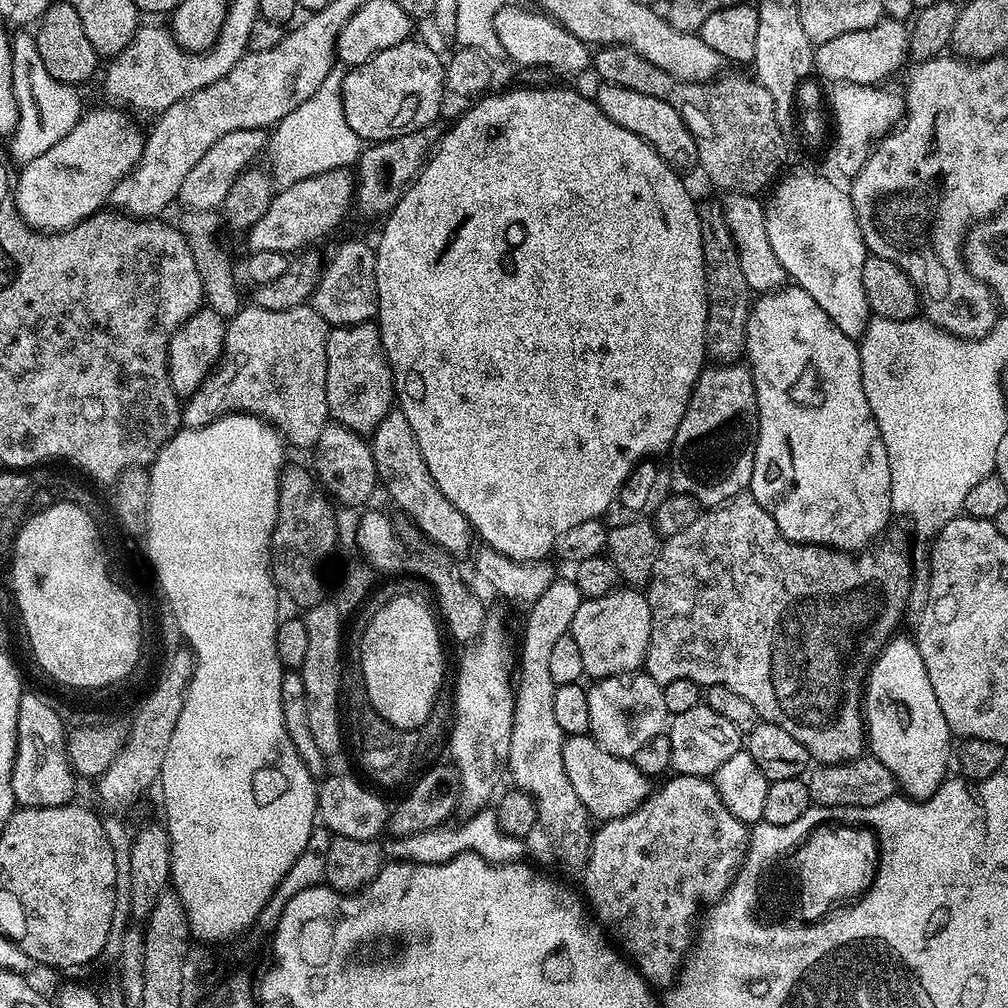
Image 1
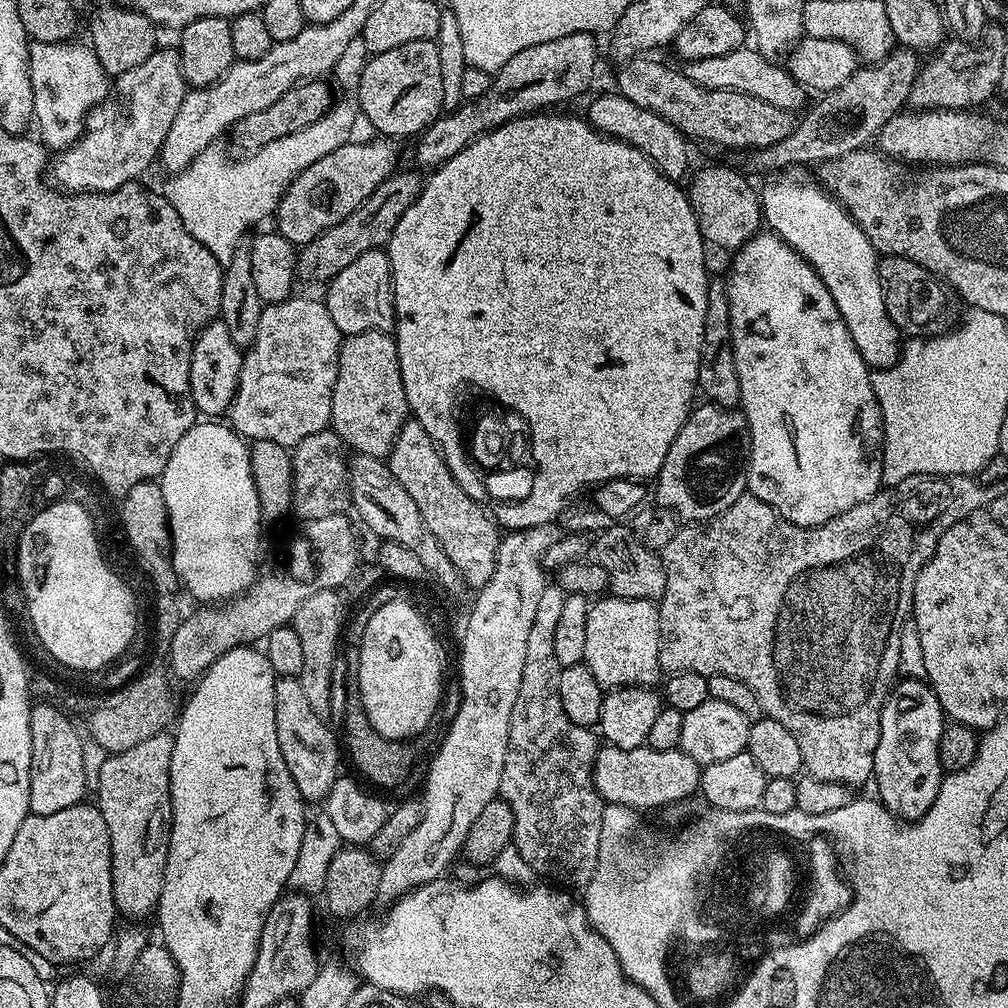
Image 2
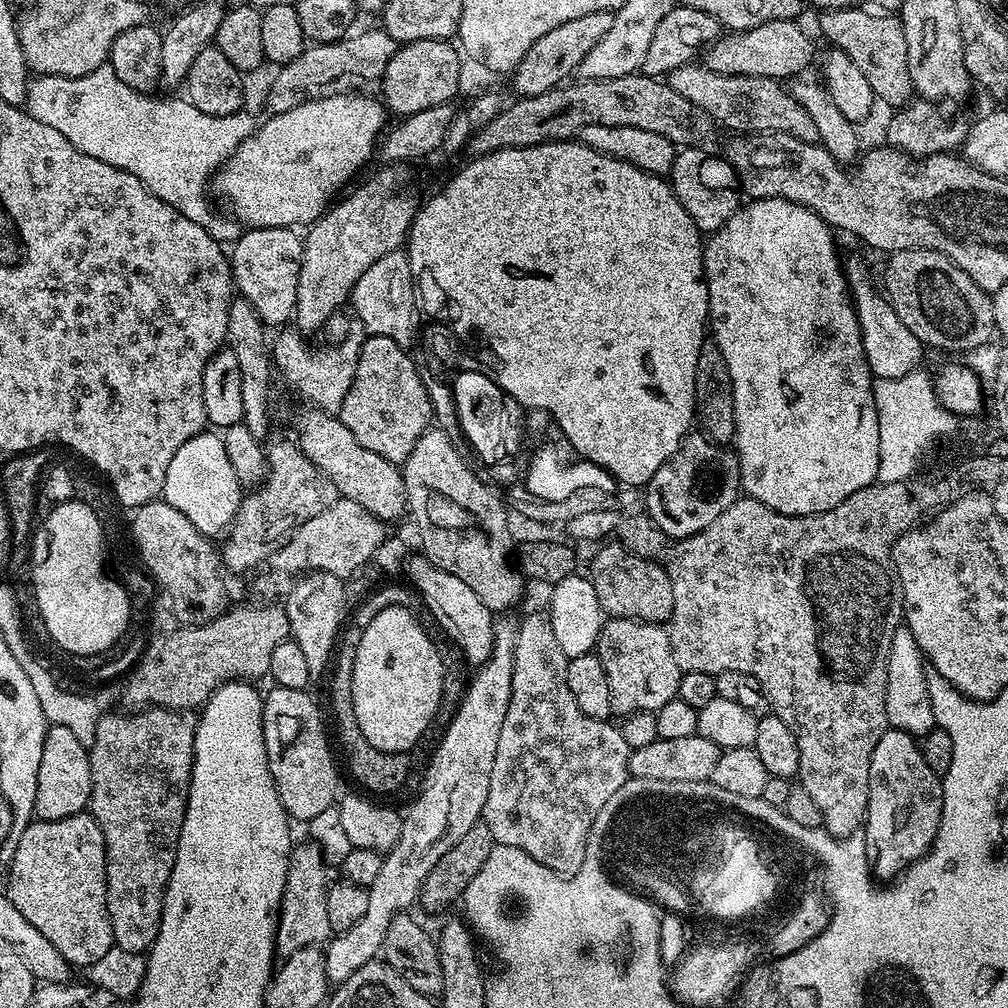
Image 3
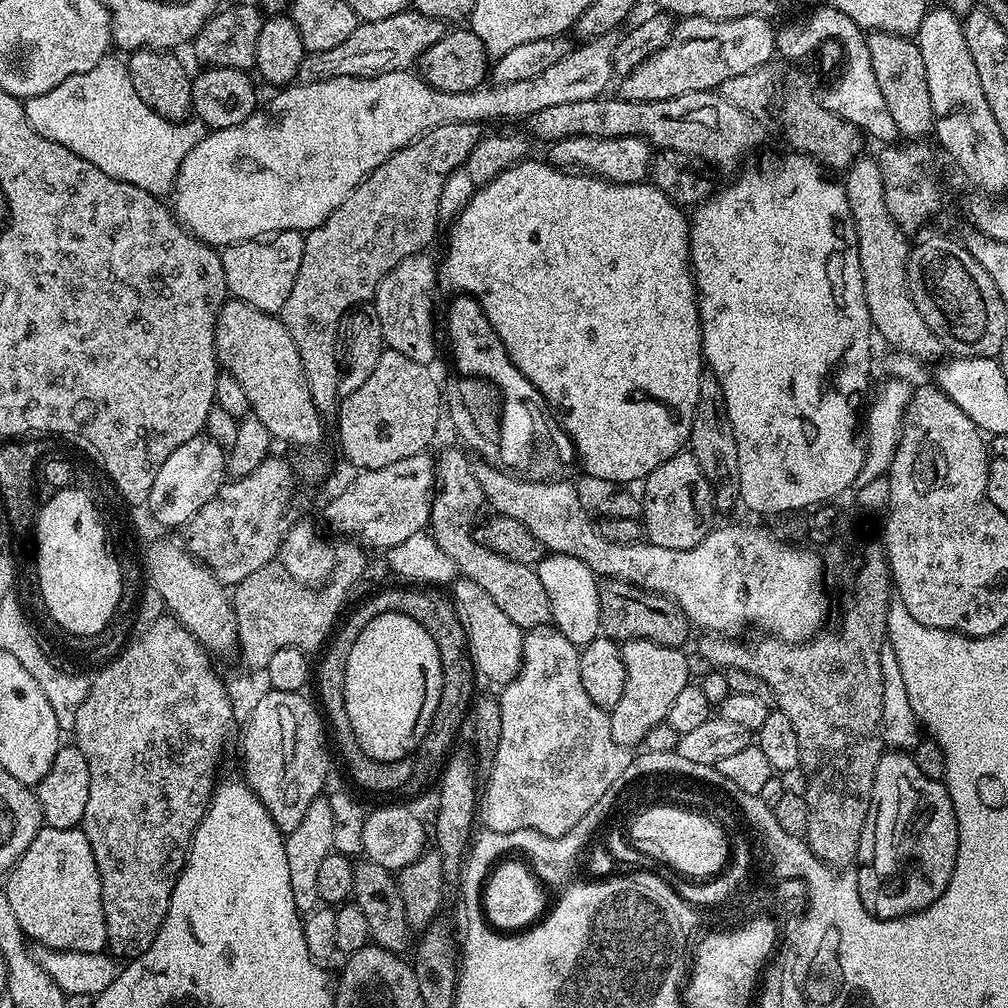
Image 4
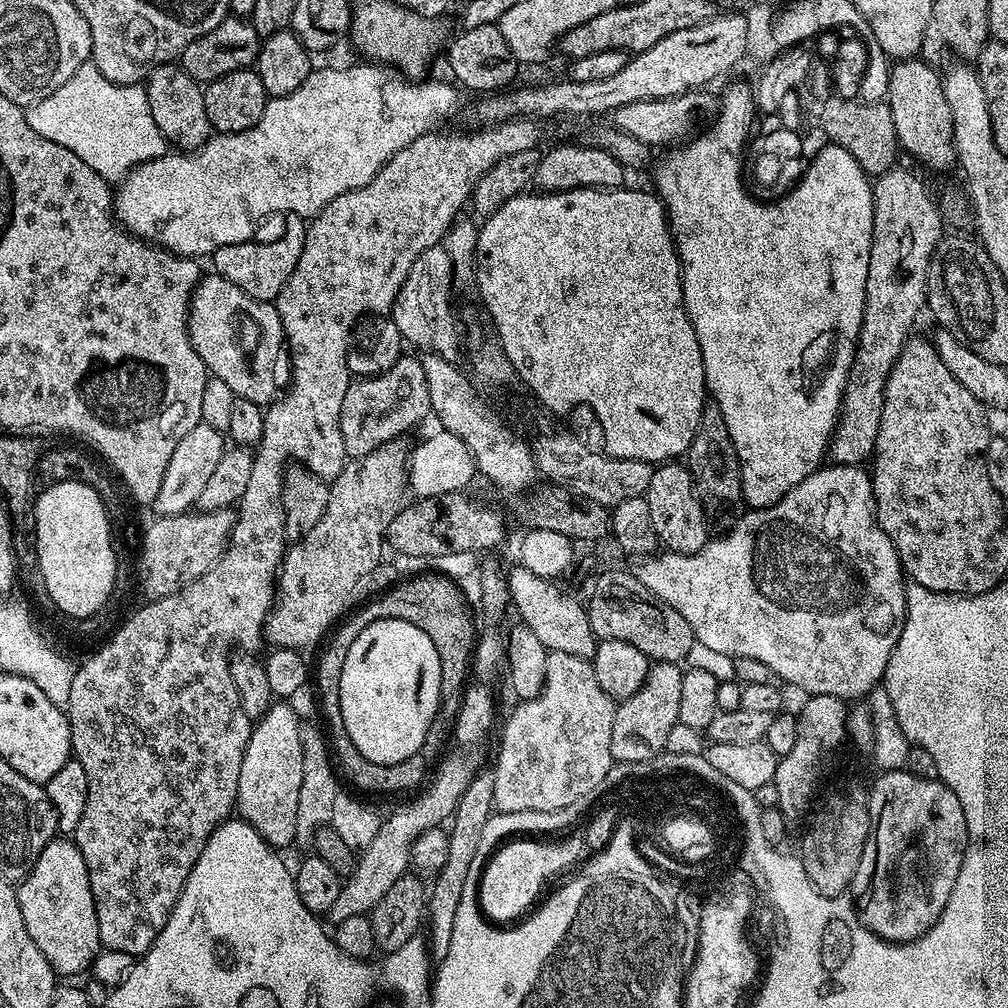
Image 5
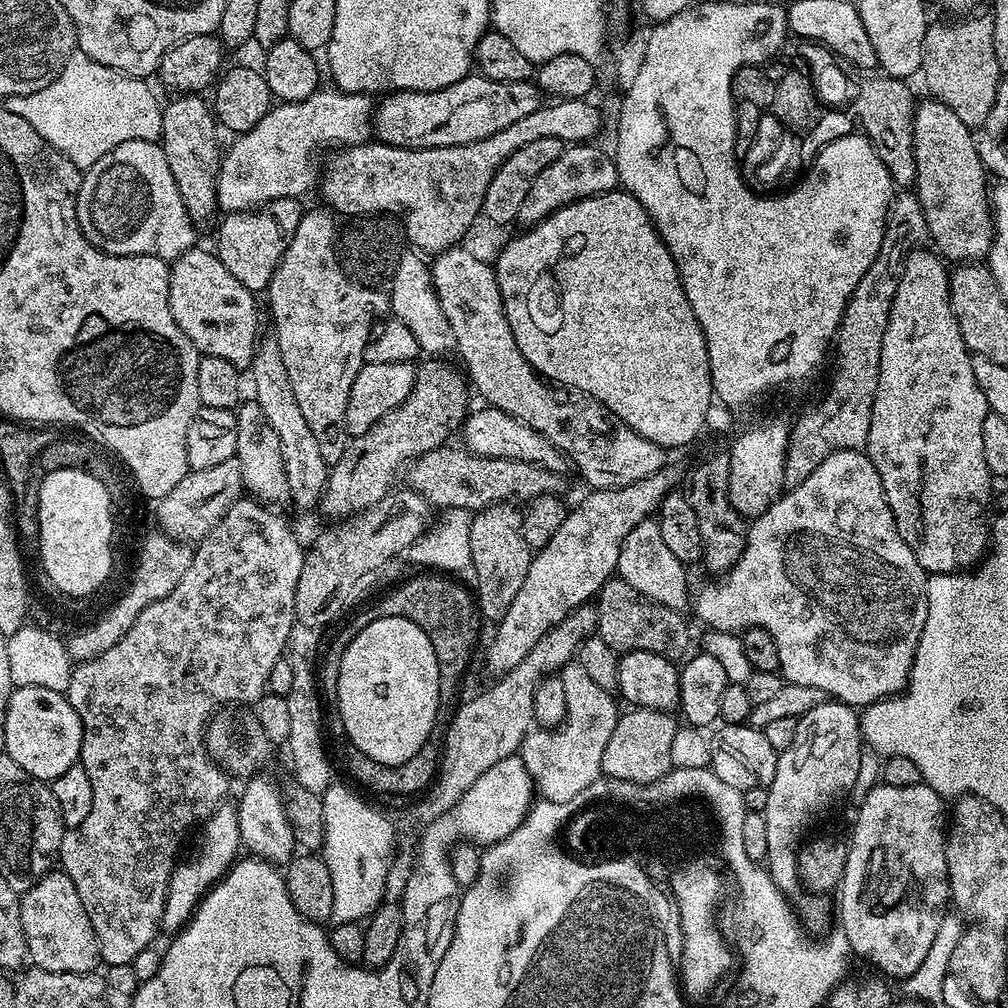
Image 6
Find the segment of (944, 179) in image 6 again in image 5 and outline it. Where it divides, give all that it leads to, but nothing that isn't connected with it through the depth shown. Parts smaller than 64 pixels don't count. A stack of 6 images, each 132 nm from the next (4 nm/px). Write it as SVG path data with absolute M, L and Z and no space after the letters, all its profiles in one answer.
M923 58L895 61L891 65L886 103L894 118L899 147L928 168L948 168L957 163L954 118L950 118L950 102L946 102L941 73L932 68L935 67Z

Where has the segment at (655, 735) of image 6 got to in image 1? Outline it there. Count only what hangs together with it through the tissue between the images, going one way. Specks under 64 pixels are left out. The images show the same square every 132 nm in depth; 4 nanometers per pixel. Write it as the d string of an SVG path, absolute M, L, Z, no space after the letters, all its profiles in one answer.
M621 586L602 598L581 599L570 635L582 654L584 676L597 681L623 672L641 671L648 653L651 625L647 595L635 587Z

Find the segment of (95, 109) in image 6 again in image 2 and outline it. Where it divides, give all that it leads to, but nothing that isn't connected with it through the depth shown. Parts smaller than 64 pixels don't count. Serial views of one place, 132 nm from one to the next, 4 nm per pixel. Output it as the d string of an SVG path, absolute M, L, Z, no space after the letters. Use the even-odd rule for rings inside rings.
M32 42L28 45L28 69L34 92L34 124L37 129L40 127L39 139L52 150L66 149L78 140L81 132L84 131L88 113L110 96L110 77L102 70L94 50L87 43L76 43ZM351 95L348 96L341 100L339 97L326 115L300 132L255 149L249 160L236 160L231 164L219 146L211 146L171 177L166 195L174 210L178 210L182 226L186 226L186 230L190 230L190 234L198 238L222 266L230 262L236 245L245 239L248 228L275 213L284 192L299 172L353 139L352 127L356 124L356 116L358 120L358 104Z

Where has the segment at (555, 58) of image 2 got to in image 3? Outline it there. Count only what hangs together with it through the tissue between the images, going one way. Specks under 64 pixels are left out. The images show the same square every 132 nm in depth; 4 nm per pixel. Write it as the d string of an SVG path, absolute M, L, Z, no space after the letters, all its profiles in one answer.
M615 11L582 14L582 18L573 18L570 22L562 22L562 26L554 26L550 34L542 34L542 38L538 38L538 42L534 42L530 50L526 50L522 62L518 62L518 66L511 73L515 95L533 96L551 88L561 87L571 77L568 75L579 69L586 54L594 50L594 46L610 31L610 26L614 26L615 21Z

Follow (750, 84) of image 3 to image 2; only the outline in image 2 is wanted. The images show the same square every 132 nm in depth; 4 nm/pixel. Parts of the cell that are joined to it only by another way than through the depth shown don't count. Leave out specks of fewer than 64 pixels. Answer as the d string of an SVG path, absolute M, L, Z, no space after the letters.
M633 58L625 60L619 65L620 73L616 76L615 87L620 95L625 96L634 106L649 108L662 118L666 118L671 124L684 129L689 137L697 136L708 144L725 144L728 148L765 148L774 142L782 142L786 134L790 134L794 127L794 116L787 108L770 106L770 102L762 102L750 94L731 92L730 90L712 90L690 82L679 67L671 68L668 64L659 64L656 60L644 60L648 58Z

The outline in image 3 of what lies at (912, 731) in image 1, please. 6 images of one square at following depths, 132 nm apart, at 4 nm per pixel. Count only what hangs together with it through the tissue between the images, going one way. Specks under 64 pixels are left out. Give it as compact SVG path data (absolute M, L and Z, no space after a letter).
M889 727L882 738L878 738L878 746L874 746L874 754L870 758L870 798L868 814L862 825L864 844L874 853L874 872L881 881L895 880L913 862L928 853L928 847L938 834L943 801L944 786L941 777L936 776L930 766L926 766L926 758L922 758L917 737Z

